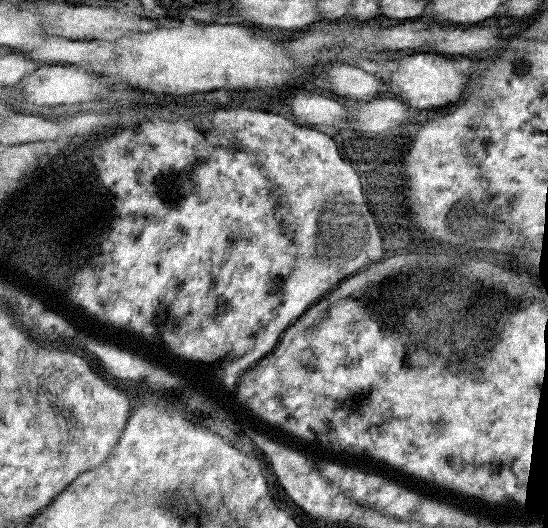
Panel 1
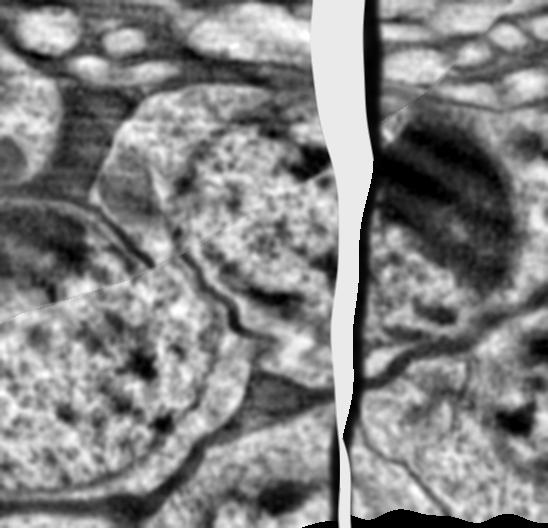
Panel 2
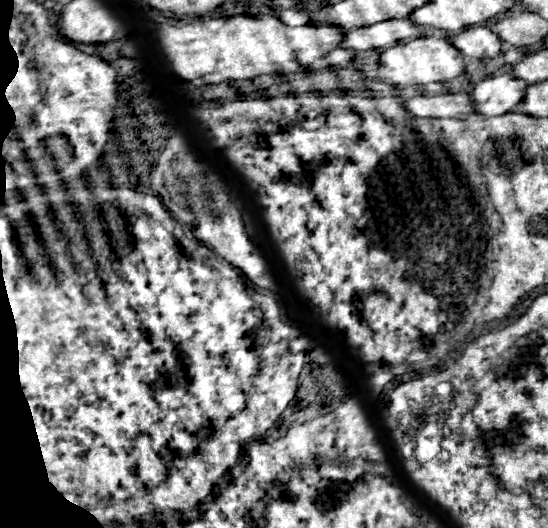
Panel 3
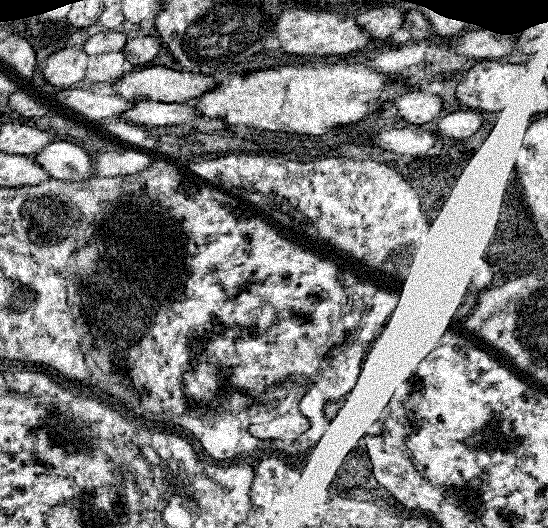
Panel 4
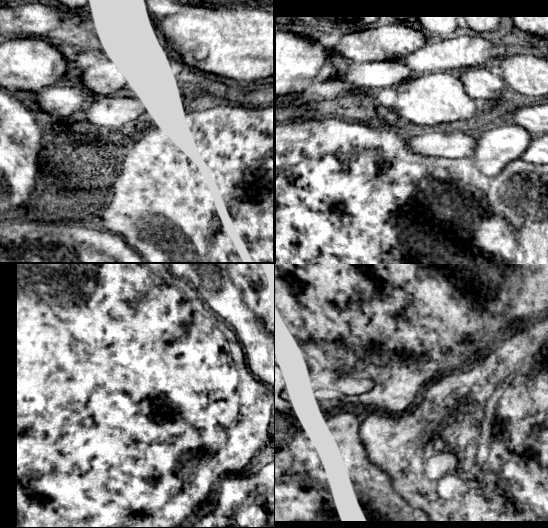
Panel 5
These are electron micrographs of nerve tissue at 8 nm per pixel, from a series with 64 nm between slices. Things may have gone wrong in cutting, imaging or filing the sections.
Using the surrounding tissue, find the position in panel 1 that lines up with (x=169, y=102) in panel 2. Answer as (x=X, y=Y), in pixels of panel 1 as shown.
(x=305, y=141)

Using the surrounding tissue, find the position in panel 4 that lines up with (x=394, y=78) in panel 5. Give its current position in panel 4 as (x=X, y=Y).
(x=164, y=119)

